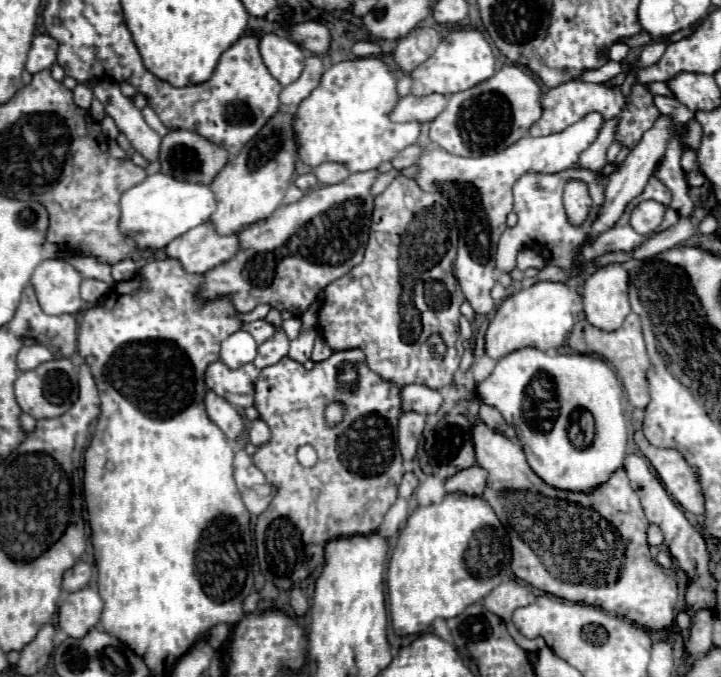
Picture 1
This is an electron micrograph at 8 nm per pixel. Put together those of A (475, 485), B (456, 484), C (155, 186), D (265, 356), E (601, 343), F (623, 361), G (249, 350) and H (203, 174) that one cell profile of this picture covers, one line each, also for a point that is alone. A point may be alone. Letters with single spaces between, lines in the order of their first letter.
A B
C
D
E F
G
H

